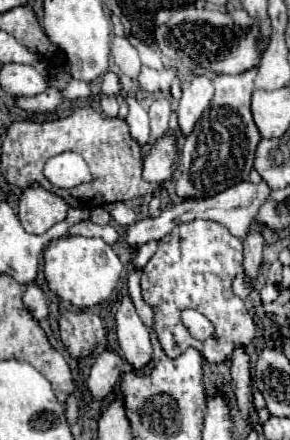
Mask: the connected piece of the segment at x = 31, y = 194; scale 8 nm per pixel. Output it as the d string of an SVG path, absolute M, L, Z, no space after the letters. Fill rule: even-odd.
M38 183L24 189L20 197L18 219L30 235L44 235L52 225L66 217L68 205L58 195L42 189Z

